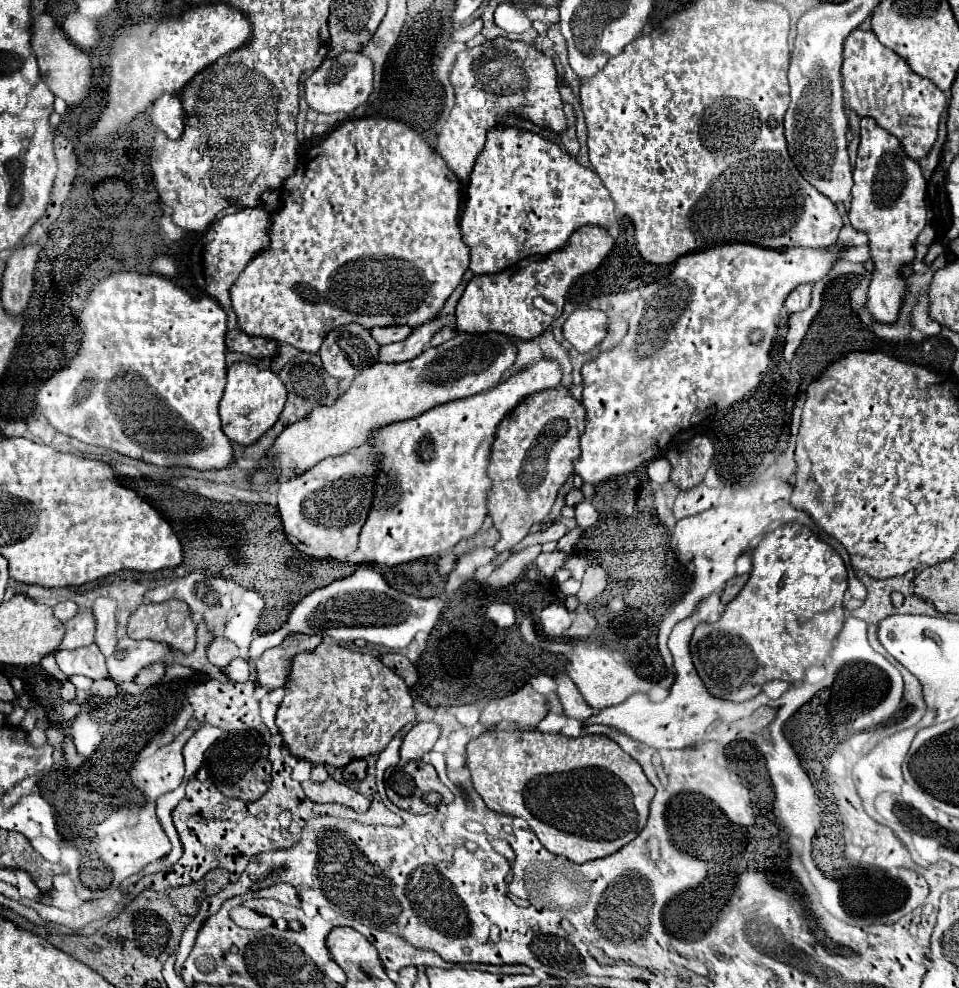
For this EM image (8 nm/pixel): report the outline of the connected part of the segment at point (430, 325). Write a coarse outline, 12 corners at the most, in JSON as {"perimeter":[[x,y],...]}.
{"perimeter":[[439,314],[417,326],[401,342],[383,346],[379,362],[405,362],[419,356],[449,322]]}

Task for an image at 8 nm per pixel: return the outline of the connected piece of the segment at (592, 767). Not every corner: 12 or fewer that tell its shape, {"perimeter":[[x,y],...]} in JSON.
{"perimeter":[[489,730],[491,810],[577,864],[643,830],[655,786],[607,736]]}

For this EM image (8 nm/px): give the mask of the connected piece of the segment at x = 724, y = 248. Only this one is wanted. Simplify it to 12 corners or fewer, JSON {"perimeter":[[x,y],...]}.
{"perimeter":[[741,242],[645,286],[583,366],[605,482],[759,386],[839,246]]}

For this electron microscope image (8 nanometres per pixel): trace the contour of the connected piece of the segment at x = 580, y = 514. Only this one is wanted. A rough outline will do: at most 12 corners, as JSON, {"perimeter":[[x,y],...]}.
{"perimeter":[[591,502],[575,506],[579,528],[589,528],[597,522],[599,512]]}

